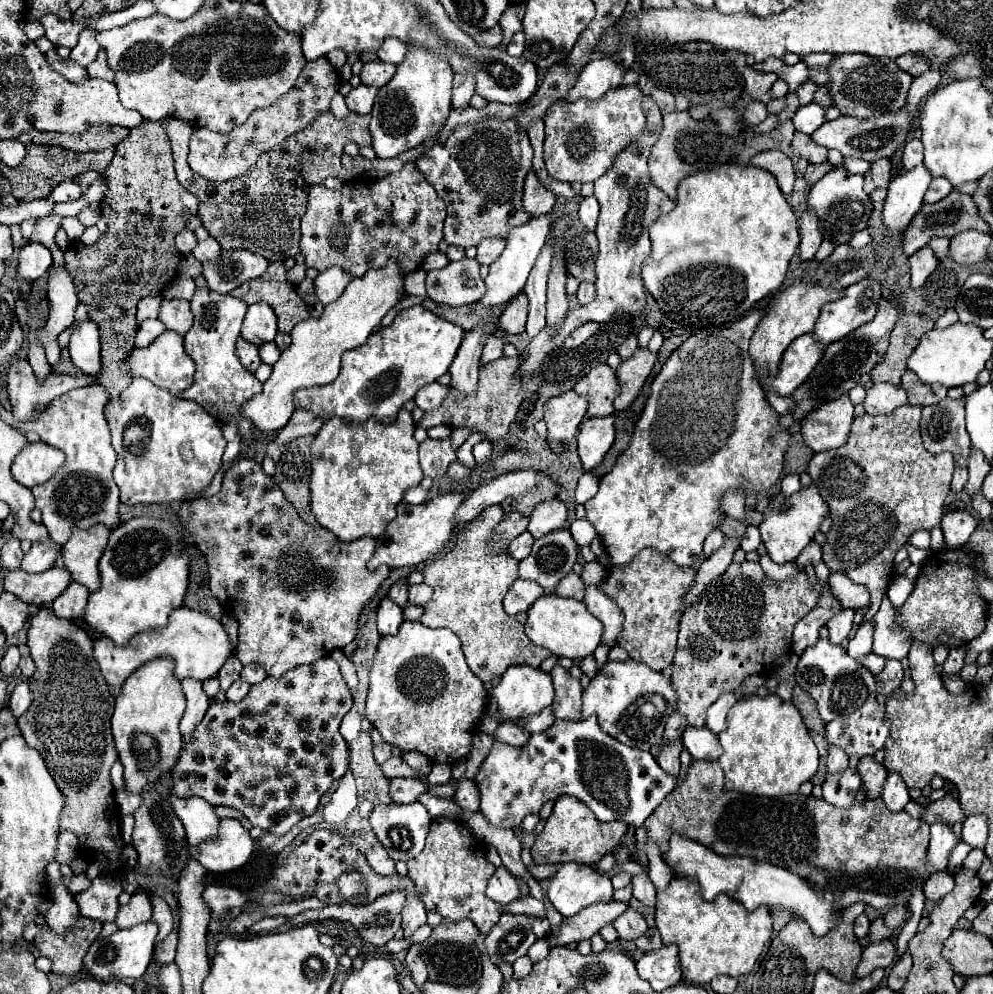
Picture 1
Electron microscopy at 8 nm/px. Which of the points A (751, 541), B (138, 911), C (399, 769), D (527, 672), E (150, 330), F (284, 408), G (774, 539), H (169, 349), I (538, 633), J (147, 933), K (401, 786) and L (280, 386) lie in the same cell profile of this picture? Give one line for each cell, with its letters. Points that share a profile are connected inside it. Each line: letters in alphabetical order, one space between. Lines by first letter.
A
B
C
D
E
F L
G
H
I
J
K

